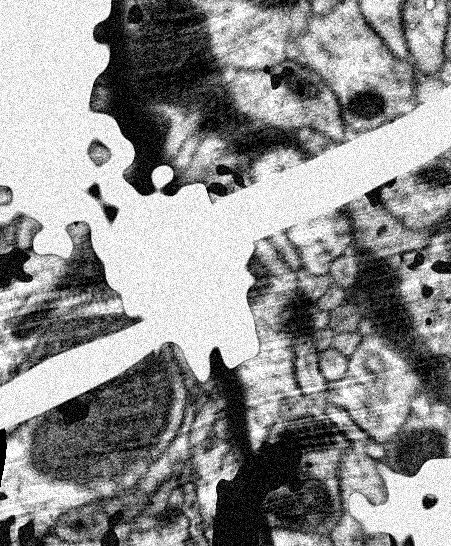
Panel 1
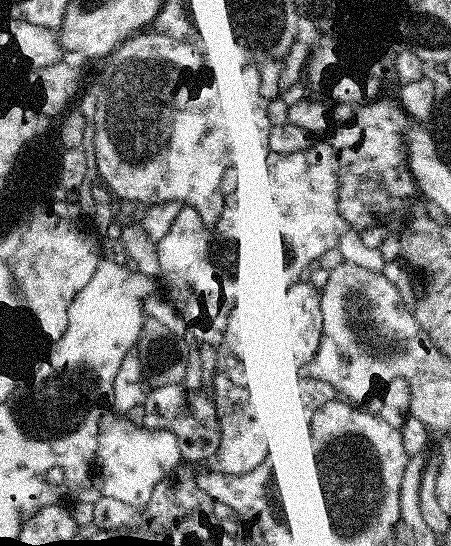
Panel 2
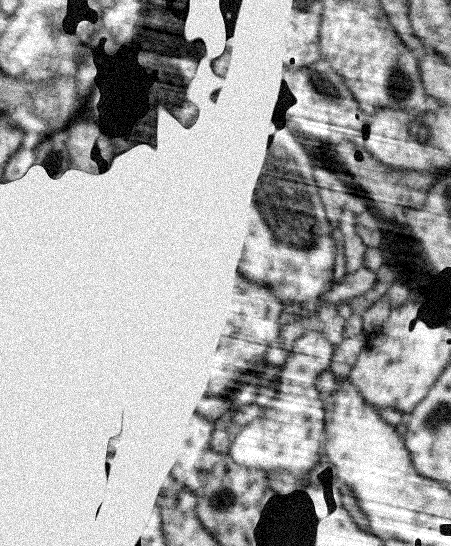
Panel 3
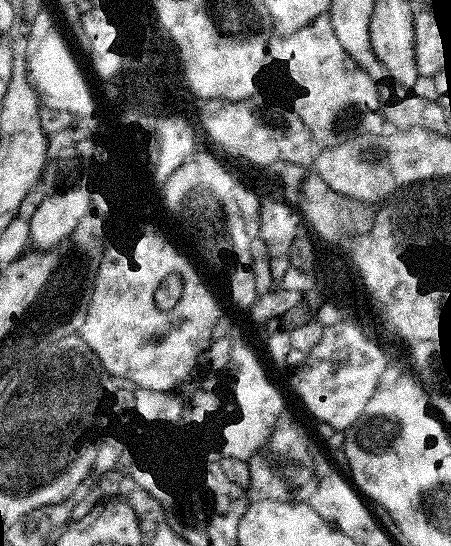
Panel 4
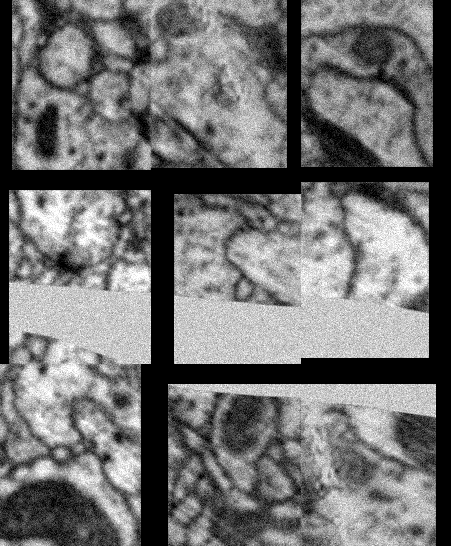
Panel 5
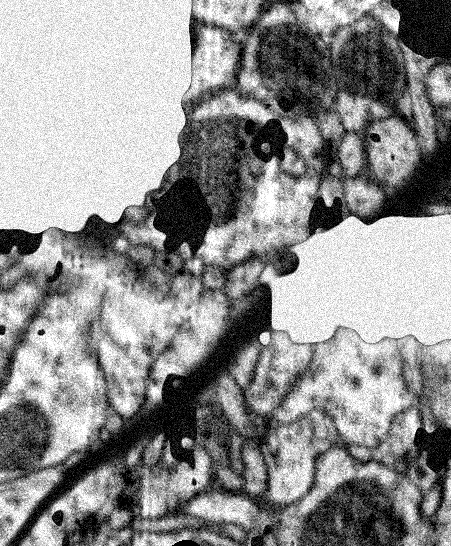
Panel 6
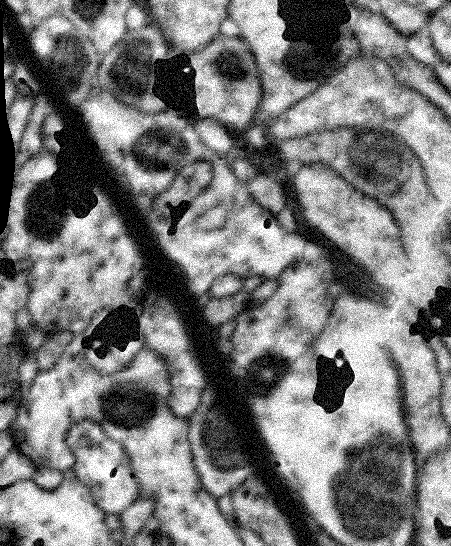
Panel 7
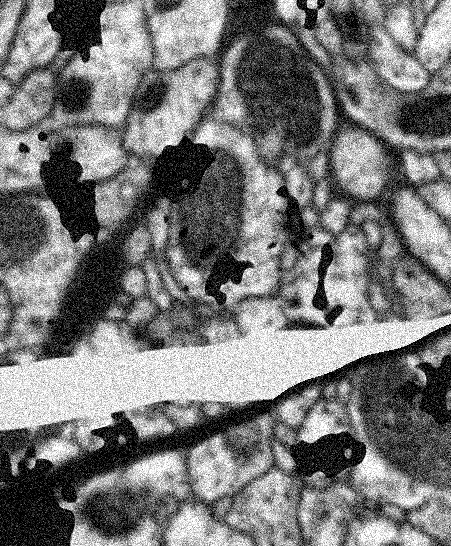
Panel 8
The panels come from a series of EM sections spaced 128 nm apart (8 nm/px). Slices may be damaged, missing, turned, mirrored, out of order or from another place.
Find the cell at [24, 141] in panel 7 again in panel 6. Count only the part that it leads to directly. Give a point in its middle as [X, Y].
[449, 83]

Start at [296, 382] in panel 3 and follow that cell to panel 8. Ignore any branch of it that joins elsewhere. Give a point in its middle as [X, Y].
[215, 470]

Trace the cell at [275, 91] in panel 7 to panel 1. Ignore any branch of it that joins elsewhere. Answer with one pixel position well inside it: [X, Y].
[340, 48]

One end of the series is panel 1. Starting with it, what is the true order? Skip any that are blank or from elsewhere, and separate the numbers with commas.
1, 4, 3, 8, 2, 6, 5, 7

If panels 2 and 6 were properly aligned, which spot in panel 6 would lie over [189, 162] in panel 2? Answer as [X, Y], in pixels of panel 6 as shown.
[260, 235]

